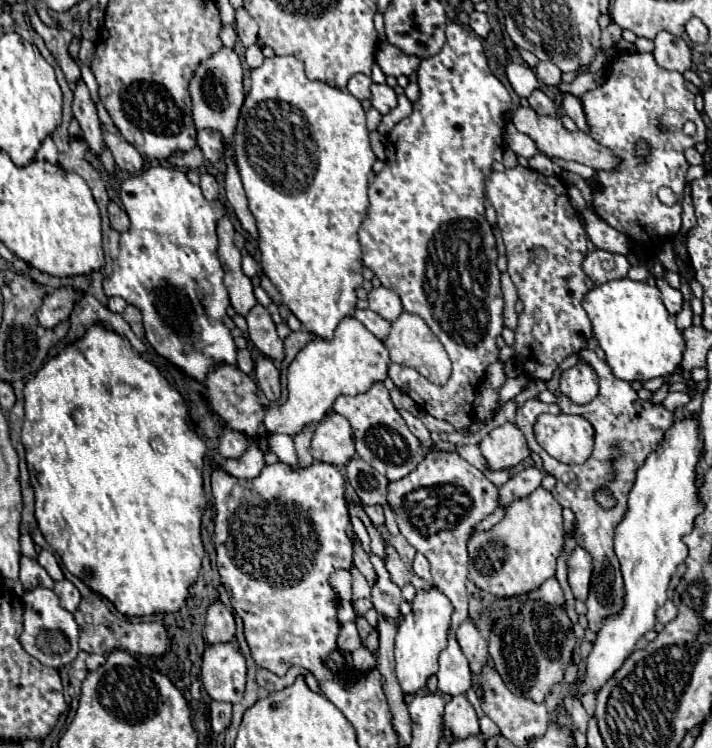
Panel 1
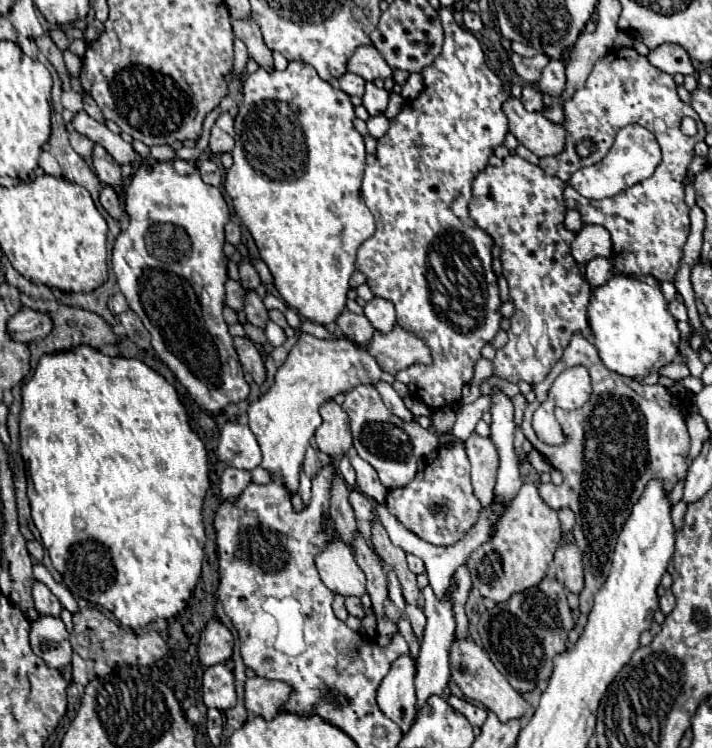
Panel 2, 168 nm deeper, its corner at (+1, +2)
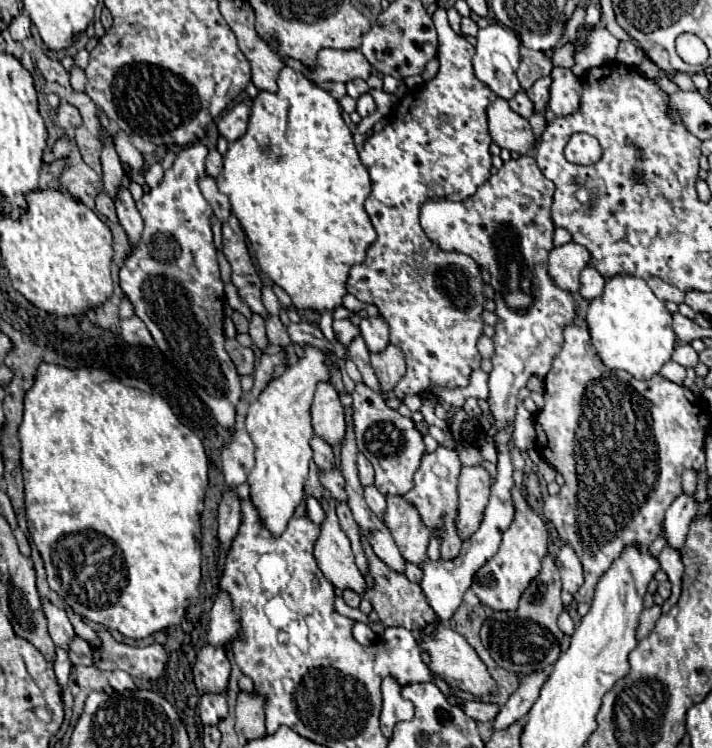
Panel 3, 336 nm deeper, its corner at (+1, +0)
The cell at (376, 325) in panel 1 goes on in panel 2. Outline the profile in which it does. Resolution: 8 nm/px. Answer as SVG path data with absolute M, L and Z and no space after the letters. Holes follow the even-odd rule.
M343 311L339 315L337 323L339 323L343 335L357 343L369 343L375 333L375 327L371 327L371 321L365 315L355 315L351 311Z

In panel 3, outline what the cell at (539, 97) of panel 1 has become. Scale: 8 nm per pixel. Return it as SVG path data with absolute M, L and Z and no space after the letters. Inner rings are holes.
M519 91L513 99L509 99L509 107L517 113L517 115L521 115L523 119L529 119L531 115L533 115L533 103L531 103L531 99L527 97L527 93L525 91Z

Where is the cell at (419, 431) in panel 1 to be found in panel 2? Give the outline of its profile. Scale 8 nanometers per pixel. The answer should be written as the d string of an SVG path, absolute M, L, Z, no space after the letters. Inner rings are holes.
M379 381L379 383L375 385L375 389L381 393L383 403L385 403L385 407L387 407L391 413L395 413L395 415L397 415L399 419L403 419L403 421L413 421L413 419L415 419L415 417L413 417L413 413L405 407L403 399L393 391L393 387L391 387L389 383Z

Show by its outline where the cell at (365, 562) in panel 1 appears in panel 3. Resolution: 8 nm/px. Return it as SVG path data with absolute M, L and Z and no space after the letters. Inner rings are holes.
M319 435L311 437L311 449L313 449L313 461L317 463L319 469L333 469L335 467L335 457L333 457L331 445L327 445Z

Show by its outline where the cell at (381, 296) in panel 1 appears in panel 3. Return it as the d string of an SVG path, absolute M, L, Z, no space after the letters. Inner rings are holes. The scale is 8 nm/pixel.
M383 317L363 319L359 325L359 331L361 331L361 337L365 339L369 353L381 353L389 345L389 327Z

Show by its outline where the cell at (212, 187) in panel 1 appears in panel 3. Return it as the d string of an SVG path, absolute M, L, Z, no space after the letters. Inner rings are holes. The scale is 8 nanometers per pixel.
M211 149L209 151L205 167L207 167L207 173L213 175L213 177L217 177L223 171L223 157L221 157L221 153L217 149Z

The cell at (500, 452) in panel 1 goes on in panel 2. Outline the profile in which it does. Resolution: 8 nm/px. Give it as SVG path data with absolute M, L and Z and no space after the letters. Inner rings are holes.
M473 433L465 441L465 451L471 461L471 483L475 495L481 501L481 505L487 507L493 501L495 475L499 469L499 453L495 451L491 437L481 437L477 433Z

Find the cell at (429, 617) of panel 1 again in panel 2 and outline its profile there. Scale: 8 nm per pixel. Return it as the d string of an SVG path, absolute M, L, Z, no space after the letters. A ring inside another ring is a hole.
M407 653L401 655L395 663L391 663L389 673L381 681L377 689L377 703L381 711L395 721L401 731L407 731L411 723L415 723L415 659Z

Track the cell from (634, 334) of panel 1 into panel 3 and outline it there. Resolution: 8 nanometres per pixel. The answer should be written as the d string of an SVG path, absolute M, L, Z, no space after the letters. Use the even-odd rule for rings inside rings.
M633 275L611 277L605 283L605 293L589 303L587 325L597 353L609 369L621 369L635 379L651 379L663 363L671 359L675 349L675 331L671 327L671 313L659 301L649 285Z

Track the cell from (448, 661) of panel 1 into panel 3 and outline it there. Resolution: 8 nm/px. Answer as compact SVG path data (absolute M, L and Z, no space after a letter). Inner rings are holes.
M375 485L363 487L363 497L365 497L367 505L371 507L371 511L373 511L377 517L383 517L383 513L385 513L385 497L375 489Z

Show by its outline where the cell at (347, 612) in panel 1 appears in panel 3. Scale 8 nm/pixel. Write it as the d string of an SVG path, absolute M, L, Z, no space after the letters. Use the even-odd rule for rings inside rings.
M357 623L357 625L353 627L353 635L355 635L355 639L357 639L361 645L371 645L371 643L375 641L373 629L371 629L369 625L365 625L365 623Z

